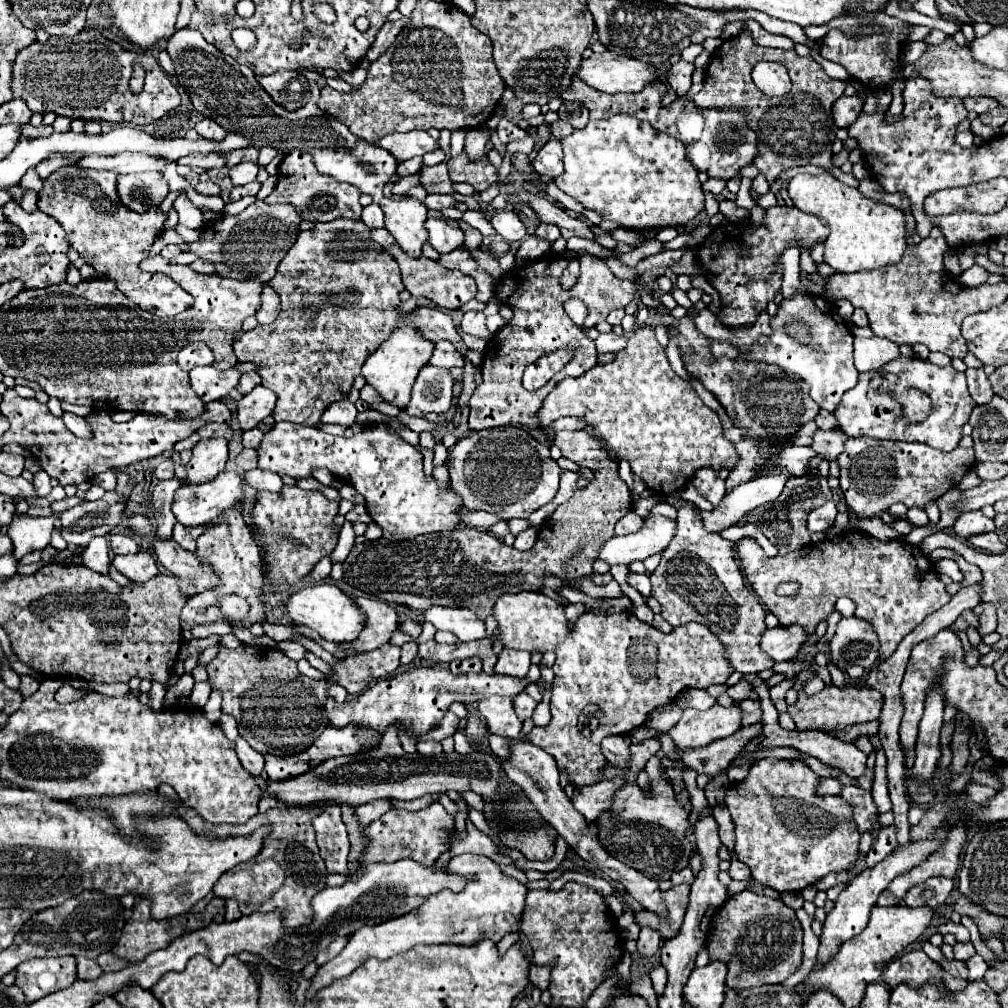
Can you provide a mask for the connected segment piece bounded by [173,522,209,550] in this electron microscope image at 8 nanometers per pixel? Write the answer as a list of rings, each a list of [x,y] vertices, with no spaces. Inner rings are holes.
[[[175,524],[173,528],[173,540],[185,548],[185,550],[195,550],[195,540],[207,530],[209,524],[201,524],[201,526],[183,526],[183,524]]]

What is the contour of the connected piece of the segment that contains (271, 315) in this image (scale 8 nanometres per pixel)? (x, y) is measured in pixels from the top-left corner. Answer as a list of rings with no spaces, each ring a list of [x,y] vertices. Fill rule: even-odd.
[[[265,284],[263,286],[263,294],[261,294],[261,308],[257,310],[255,318],[259,320],[259,324],[271,324],[277,318],[279,308],[281,306],[279,306],[277,292],[269,284]]]

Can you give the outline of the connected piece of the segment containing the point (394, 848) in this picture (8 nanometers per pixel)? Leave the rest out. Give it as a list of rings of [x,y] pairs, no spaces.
[[[433,802],[431,806],[417,810],[417,812],[391,808],[389,812],[385,812],[381,818],[373,820],[363,830],[367,844],[359,856],[359,862],[361,864],[397,862],[403,858],[413,858],[421,866],[433,866],[437,862],[437,858],[449,850],[449,838],[451,838],[453,828],[455,828],[453,816],[439,802]]]

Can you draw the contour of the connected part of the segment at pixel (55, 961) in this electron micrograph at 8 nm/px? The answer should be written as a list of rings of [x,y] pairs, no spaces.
[[[39,958],[27,960],[17,968],[15,986],[25,994],[25,1002],[33,1004],[35,1000],[63,990],[77,980],[75,958]]]

